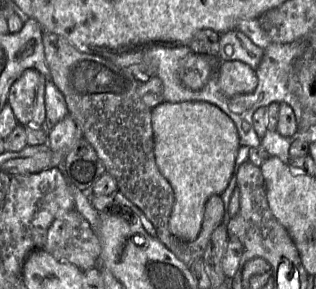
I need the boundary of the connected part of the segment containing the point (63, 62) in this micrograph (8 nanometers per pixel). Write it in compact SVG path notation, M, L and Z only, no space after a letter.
M43 30L42 42L51 79L65 98L68 114L79 124L83 137L95 149L106 172L115 178L118 191L143 212L153 225L156 237L185 265L203 258L212 232L223 221L223 199L221 195L212 195L207 200L201 231L195 240L184 241L171 233L169 219L174 192L156 163L152 108L138 95L140 81L110 59L81 52L55 33Z

